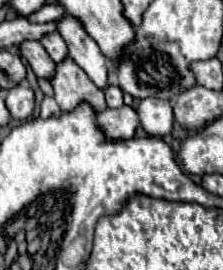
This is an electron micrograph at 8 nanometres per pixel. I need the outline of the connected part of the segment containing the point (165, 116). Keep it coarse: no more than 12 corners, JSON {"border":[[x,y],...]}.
{"border":[[141,100],[141,128],[149,136],[167,136],[173,112],[167,100]]}

